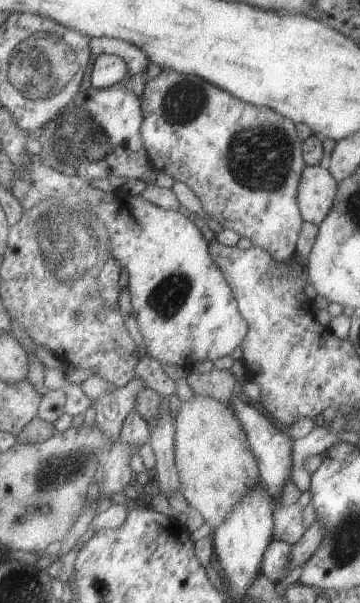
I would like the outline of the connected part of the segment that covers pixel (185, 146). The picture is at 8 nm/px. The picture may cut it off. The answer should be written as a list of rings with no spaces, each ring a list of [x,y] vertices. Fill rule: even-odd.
[[[172,69],[163,70],[161,74],[146,83],[143,93],[143,111],[142,137],[157,172],[168,173],[172,178],[187,184],[201,200],[205,213],[209,214],[211,219],[217,220],[224,229],[237,231],[242,237],[251,240],[252,245],[267,249],[272,257],[275,257],[279,262],[290,262],[296,257],[297,244],[305,222],[299,204],[299,183],[307,163],[303,153],[303,139],[299,135],[297,124],[292,119],[282,117],[275,109],[266,106],[256,107],[256,105],[250,105],[246,101],[240,101],[230,91],[220,89],[220,87],[216,87],[216,85],[196,77],[196,75],[178,73]]]

